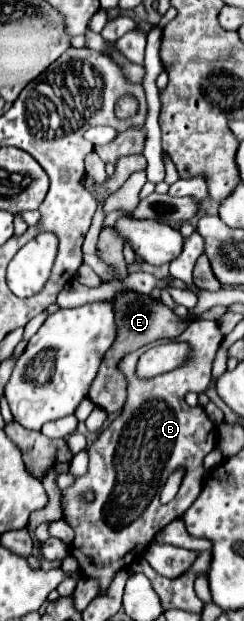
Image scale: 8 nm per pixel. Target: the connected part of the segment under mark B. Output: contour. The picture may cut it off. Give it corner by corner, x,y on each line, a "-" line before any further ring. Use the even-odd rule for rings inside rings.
195,320
177,338
177,342
185,342
191,348
189,360
181,368
155,378
139,378
135,374
137,360
145,350
149,350
149,346
127,354
119,364
129,380
127,402
109,428
103,428
99,438
87,448
87,474
77,476
75,482
63,490
63,520
75,532
71,556
77,558
83,576
99,582
99,594
105,594
111,578
135,560
135,550
137,558
143,558
157,532
169,522
181,518
203,488
207,476
203,458
215,448
217,428
203,408
187,406
185,394
203,392
207,388
211,380
211,362
221,340
223,332
215,320
-
179,466
187,468
181,488
169,504
161,504
159,492
169,474
-
85,490
97,494
95,502
83,502

